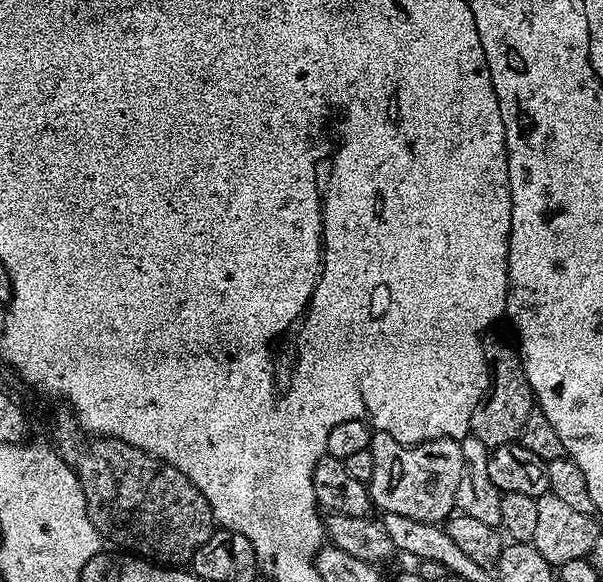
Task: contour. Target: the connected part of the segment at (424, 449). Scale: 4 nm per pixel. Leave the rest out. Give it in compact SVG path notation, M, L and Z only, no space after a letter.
M377 432L370 437L368 450L375 460L375 472L371 472L367 485L378 511L438 524L454 513L459 480L465 467L458 439L436 438L417 446L404 446L399 440Z

